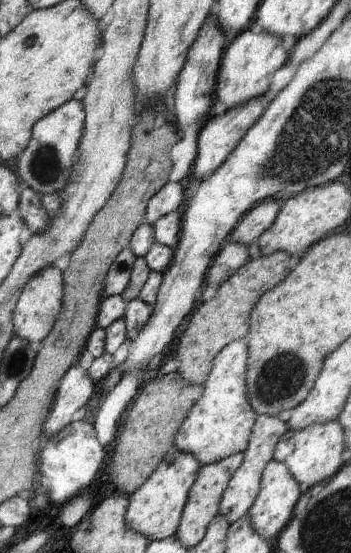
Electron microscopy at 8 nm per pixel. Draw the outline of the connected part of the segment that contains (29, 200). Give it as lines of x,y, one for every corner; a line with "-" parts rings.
30,186
21,192
17,214
21,215
21,218
35,235
46,233
52,225
52,218
46,211
40,194

